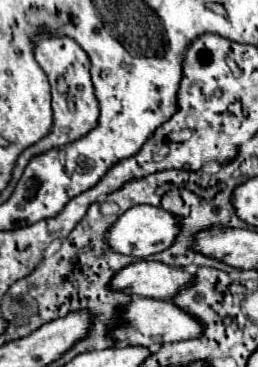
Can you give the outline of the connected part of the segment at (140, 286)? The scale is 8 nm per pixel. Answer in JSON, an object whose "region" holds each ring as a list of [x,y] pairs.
{"region":[[[139,260],[117,272],[113,276],[111,288],[117,292],[125,292],[129,296],[171,300],[179,290],[187,288],[193,282],[193,278],[193,274],[175,266]]]}

